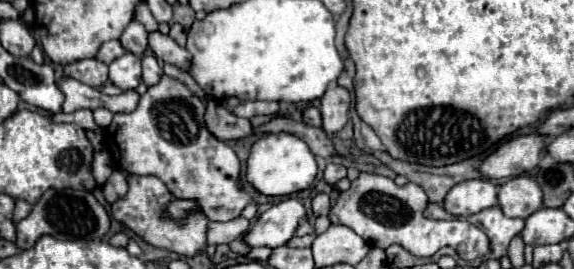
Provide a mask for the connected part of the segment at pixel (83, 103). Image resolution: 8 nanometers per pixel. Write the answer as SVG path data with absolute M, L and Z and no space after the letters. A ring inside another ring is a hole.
M63 79L59 87L65 93L65 103L63 103L65 113L77 111L77 109L91 109L91 87L75 79Z

